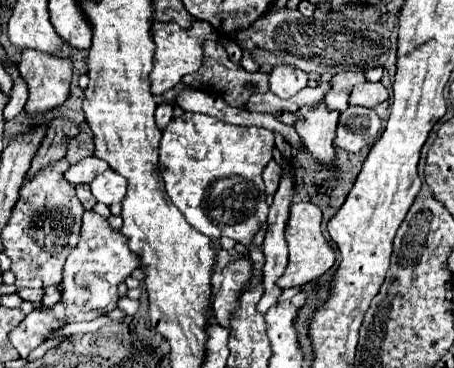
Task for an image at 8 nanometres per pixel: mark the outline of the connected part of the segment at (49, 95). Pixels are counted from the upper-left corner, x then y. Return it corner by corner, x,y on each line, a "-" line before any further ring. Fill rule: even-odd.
24,51
18,71
28,85
26,115
44,115
66,103
72,79
72,59

